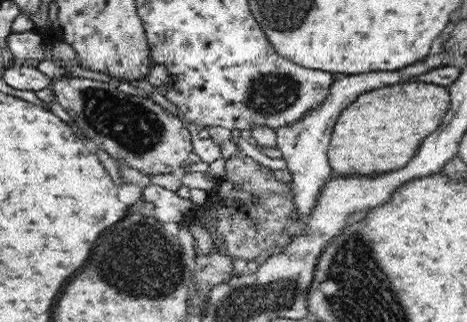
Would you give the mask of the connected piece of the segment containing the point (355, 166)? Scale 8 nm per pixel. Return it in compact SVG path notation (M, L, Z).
M415 81L396 83L360 94L349 104L350 106L344 108L337 118L327 150L333 180L337 177L383 176L384 173L392 173L406 166L415 156L424 138L442 124L450 104L449 87Z

